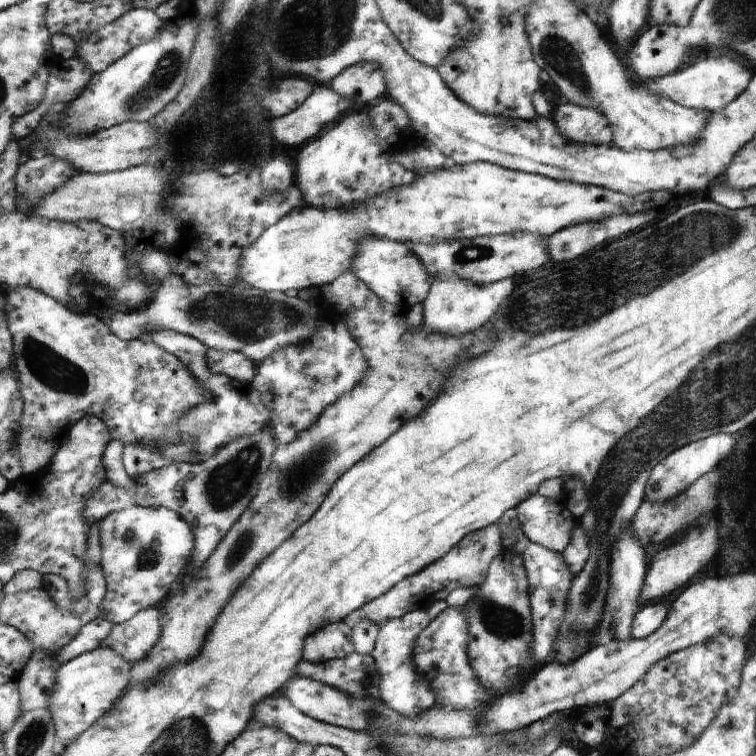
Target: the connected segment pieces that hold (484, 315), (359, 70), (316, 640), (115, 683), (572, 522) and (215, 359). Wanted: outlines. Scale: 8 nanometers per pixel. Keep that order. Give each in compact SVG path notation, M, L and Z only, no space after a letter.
M454 272L444 278L433 279L429 296L426 297L422 307L424 328L440 336L476 332L480 326L485 326L492 320L493 314L497 313L498 306L513 293L516 283L517 279L508 277L491 284L474 284L470 280L456 276Z
M354 64L350 69L344 70L338 77L333 78L331 85L334 92L354 102L372 102L384 98L388 91L386 78L378 64Z
M330 622L316 630L306 642L304 658L311 663L328 662L352 654L355 651L353 644L353 628L346 622Z
M102 645L94 652L86 652L62 665L58 670L58 682L52 696L52 714L58 728L60 748L72 746L86 730L90 730L102 716L117 706L132 680L133 665L120 652Z
M536 493L515 508L522 532L530 541L554 552L563 552L570 545L578 520L564 500L557 502Z
M212 348L209 363L215 373L225 374L238 383L251 383L257 371L257 364L238 351L218 352Z

